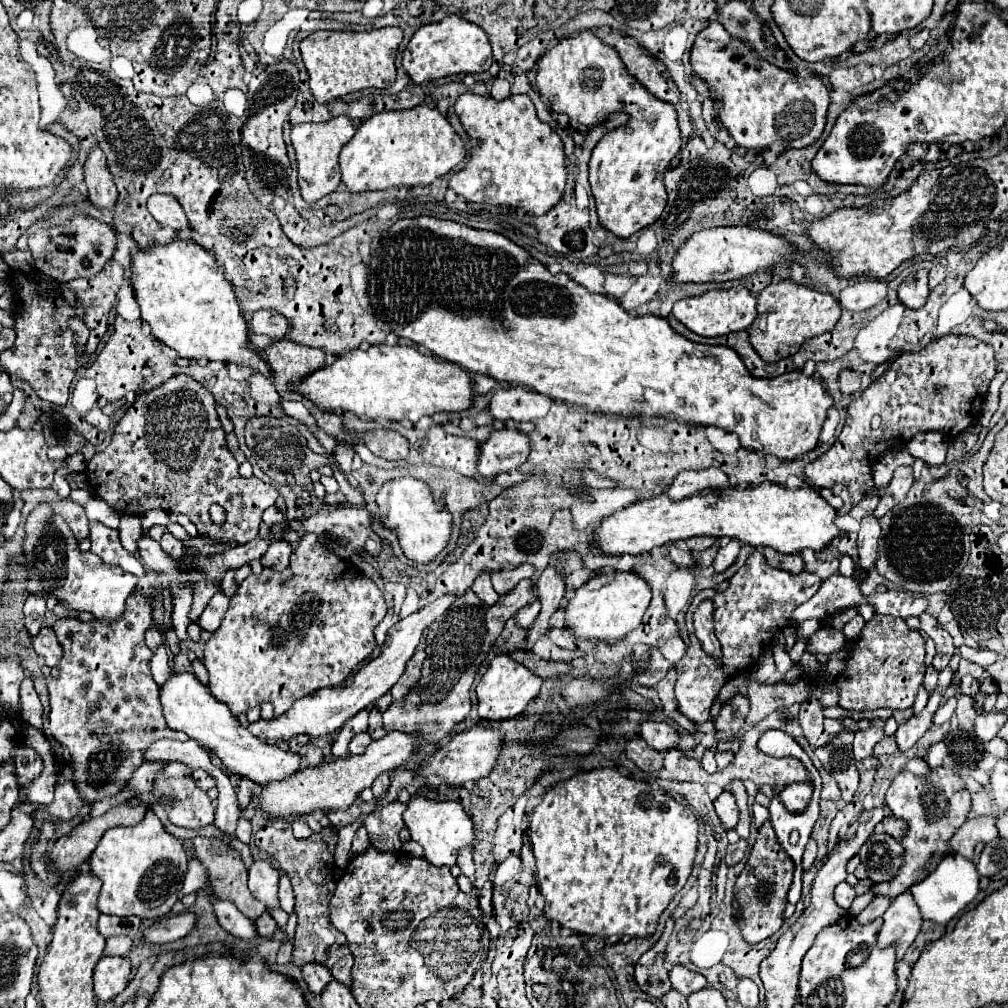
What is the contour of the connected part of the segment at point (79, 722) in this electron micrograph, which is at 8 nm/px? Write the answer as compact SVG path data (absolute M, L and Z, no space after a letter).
M132 593L126 601L124 615L114 625L102 625L100 621L82 623L74 617L62 617L54 623L54 633L64 647L64 657L52 667L48 677L50 691L50 731L52 737L64 747L64 755L74 771L74 787L82 793L86 805L110 799L126 791L126 781L130 773L144 763L146 749L162 737L186 741L184 733L176 733L164 723L154 723L154 691L158 691L156 681L148 669L148 659L152 651L144 643L144 631L152 625L152 607L146 597Z

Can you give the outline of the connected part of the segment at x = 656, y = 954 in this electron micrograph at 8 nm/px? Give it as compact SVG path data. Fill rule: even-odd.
M670 917L666 921L664 933L662 937L652 945L652 949L648 949L636 965L636 983L642 991L646 991L648 995L660 999L668 989L670 989L670 981L668 981L668 967L664 965L664 955L666 955L666 947L670 941L670 935L674 931L674 917Z

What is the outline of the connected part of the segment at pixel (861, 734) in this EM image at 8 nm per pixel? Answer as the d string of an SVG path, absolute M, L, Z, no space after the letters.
M868 727L868 729L860 729L856 731L856 737L854 737L854 757L858 761L866 759L872 755L872 749L874 745L884 737L884 729L880 727Z

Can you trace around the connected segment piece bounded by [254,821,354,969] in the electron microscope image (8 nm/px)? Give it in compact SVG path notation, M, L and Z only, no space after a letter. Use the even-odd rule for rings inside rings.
M278 821L274 825L266 825L254 833L256 847L282 869L292 883L296 895L294 913L298 917L296 939L292 961L296 965L304 965L310 961L322 963L328 969L352 969L354 955L348 949L344 933L332 927L328 919L328 903L334 893L334 851L338 841L338 829L334 825L322 827L322 831L312 833L308 839L296 839L292 835L290 821Z

